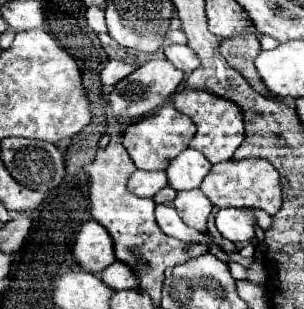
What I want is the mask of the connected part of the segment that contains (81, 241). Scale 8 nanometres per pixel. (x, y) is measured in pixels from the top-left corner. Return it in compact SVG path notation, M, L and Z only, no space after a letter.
M87 221L75 241L73 255L77 257L79 265L89 271L99 275L105 267L115 263L115 251L113 251L113 239L105 231L105 227L97 221Z

